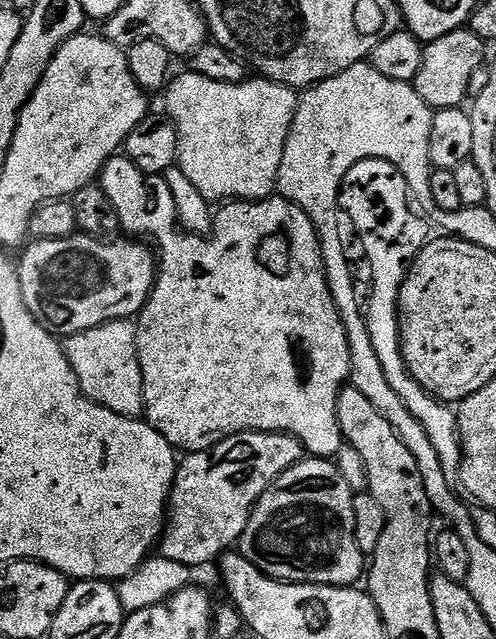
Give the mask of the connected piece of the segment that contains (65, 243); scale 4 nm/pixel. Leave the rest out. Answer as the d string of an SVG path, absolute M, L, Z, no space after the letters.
M76 234L56 240L32 239L22 249L23 257L18 257L17 260L21 294L25 298L27 309L33 315L41 317L48 332L56 337L66 338L81 330L93 330L93 326L101 326L111 320L131 320L138 317L151 297L151 291L155 289L157 256L138 239L119 239Z

